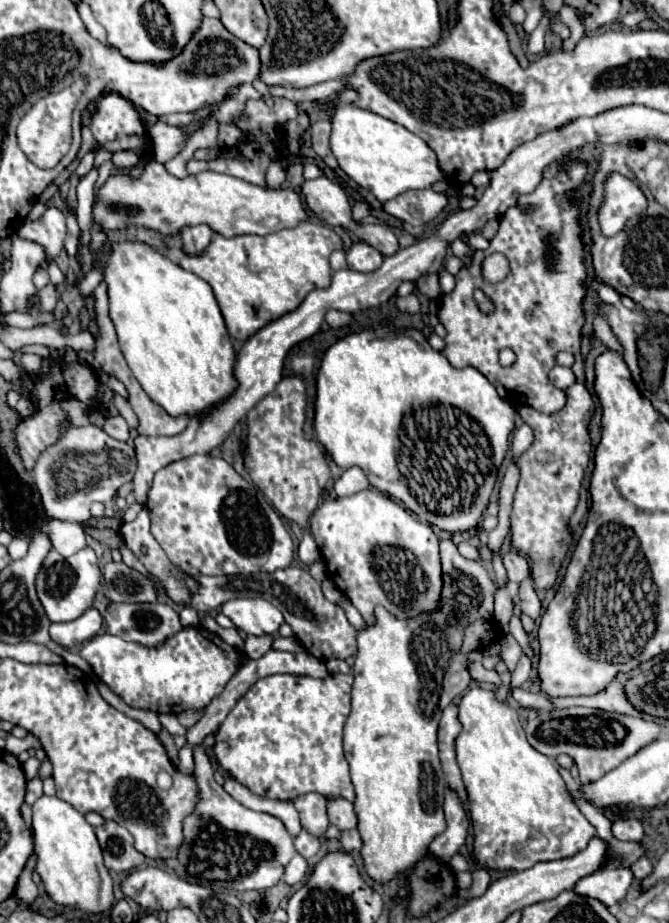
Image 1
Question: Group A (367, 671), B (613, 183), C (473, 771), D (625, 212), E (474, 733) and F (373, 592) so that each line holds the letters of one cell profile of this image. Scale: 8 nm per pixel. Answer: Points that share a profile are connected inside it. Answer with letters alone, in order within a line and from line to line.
A
B D
C E
F

